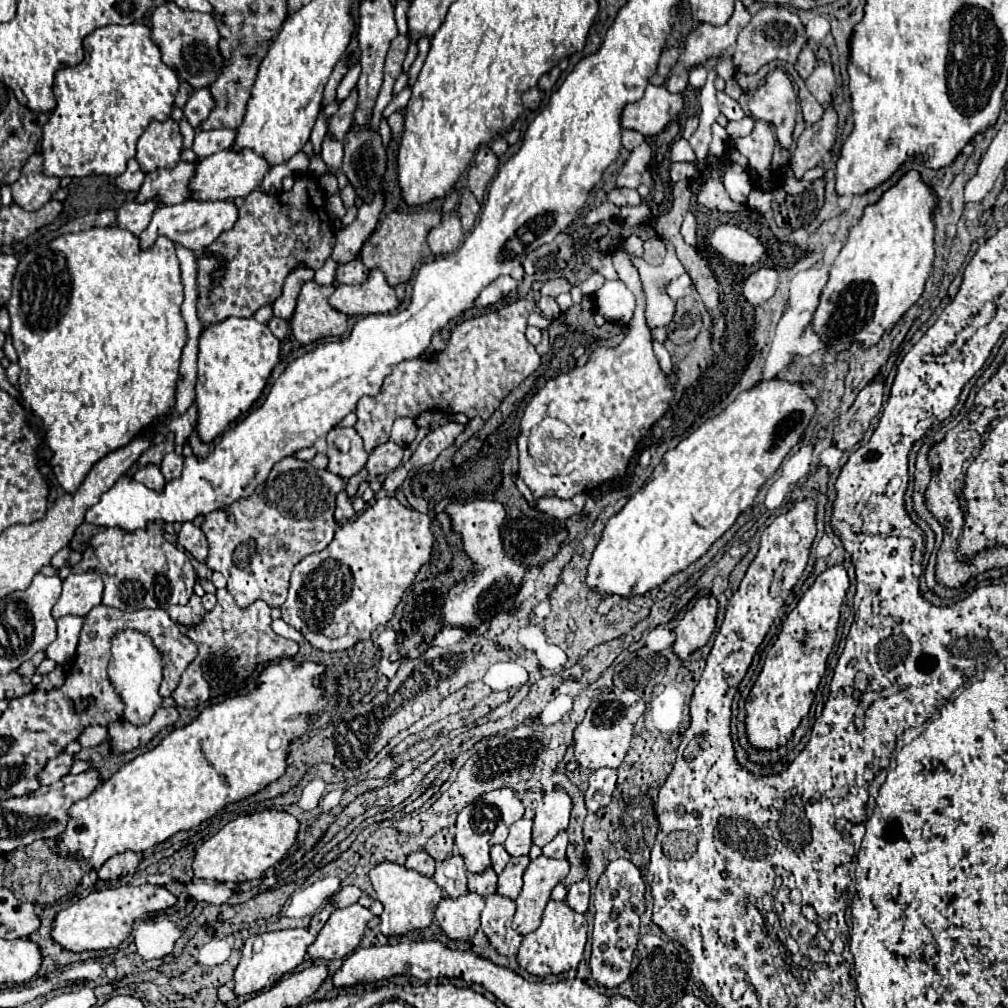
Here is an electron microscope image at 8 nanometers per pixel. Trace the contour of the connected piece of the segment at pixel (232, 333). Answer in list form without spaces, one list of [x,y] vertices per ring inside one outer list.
[[[226,318],[208,324],[202,328],[198,342],[198,382],[194,400],[198,408],[196,432],[202,442],[212,442],[260,398],[278,362],[280,342],[268,326],[258,324],[254,318]]]

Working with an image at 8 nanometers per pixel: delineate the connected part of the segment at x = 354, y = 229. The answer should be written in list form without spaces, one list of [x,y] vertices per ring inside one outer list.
[[[378,192],[374,202],[372,204],[362,204],[358,208],[356,220],[336,234],[336,246],[334,246],[334,252],[332,252],[334,262],[344,264],[344,262],[350,262],[350,260],[358,258],[364,240],[374,232],[374,228],[378,224],[382,204],[384,204],[384,200],[382,200],[382,194]]]

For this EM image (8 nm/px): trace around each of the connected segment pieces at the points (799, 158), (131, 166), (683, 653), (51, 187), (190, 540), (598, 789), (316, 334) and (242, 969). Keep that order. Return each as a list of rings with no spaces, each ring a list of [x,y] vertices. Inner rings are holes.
[[[830,104],[824,110],[822,120],[818,120],[812,126],[806,126],[802,136],[798,138],[796,150],[790,158],[794,178],[800,180],[806,170],[822,164],[824,152],[830,152],[830,148],[836,142],[836,130],[838,130],[838,116],[836,116],[834,106]]]
[[[132,158],[132,160],[128,162],[126,172],[116,178],[116,186],[118,186],[120,190],[124,190],[124,192],[138,192],[140,186],[142,186],[142,180],[144,180],[144,174],[142,174],[138,162]]]
[[[704,596],[676,624],[674,628],[676,640],[672,648],[680,660],[688,658],[694,650],[702,648],[708,642],[708,638],[716,628],[716,612],[718,612],[716,598]]]
[[[32,154],[22,168],[22,176],[12,184],[12,196],[18,206],[32,212],[52,200],[52,194],[60,188],[60,180],[42,174],[42,154]]]
[[[186,522],[182,524],[180,532],[178,532],[178,544],[182,544],[198,562],[206,562],[206,556],[208,556],[208,542],[206,542],[206,536],[204,532],[194,526],[192,522]]]
[[[598,768],[588,778],[588,790],[584,792],[586,808],[590,812],[596,812],[602,806],[608,806],[612,800],[612,792],[616,788],[616,770],[610,768]]]
[[[314,280],[300,290],[290,328],[294,338],[306,346],[320,338],[340,338],[348,330],[348,320],[342,312],[328,304],[334,286],[318,286]]]
[[[294,928],[294,930],[278,930],[278,932],[266,932],[258,936],[250,936],[242,946],[240,964],[234,972],[234,994],[252,994],[260,992],[264,988],[270,988],[280,980],[286,972],[292,972],[298,964],[304,962],[308,944],[314,942],[314,934],[310,934],[308,928]]]

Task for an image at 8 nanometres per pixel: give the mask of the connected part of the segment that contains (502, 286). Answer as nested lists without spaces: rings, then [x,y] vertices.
[[[500,276],[500,278],[496,278],[494,282],[490,282],[490,284],[480,292],[480,296],[478,296],[478,300],[476,300],[474,306],[486,308],[486,306],[490,306],[490,304],[496,304],[496,302],[498,302],[500,298],[504,298],[514,286],[516,286],[516,284],[514,284],[514,280],[512,280],[510,276]]]

